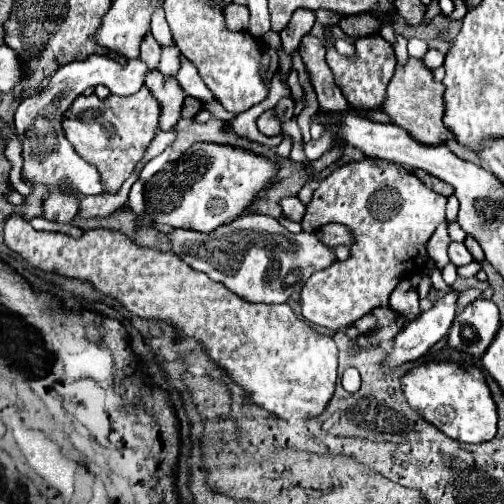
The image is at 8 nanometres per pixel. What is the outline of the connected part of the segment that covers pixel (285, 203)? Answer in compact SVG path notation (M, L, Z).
M296 196L283 198L281 209L283 215L294 222L300 222L305 213L305 205Z

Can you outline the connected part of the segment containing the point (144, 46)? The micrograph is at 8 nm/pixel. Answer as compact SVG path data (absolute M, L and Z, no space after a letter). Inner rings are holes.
M151 33L145 35L143 43L141 43L141 55L139 55L149 69L159 65L159 57L161 57L161 45L151 37Z

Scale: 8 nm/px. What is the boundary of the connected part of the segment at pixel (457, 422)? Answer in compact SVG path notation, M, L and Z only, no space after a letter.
M441 359L423 363L401 377L407 403L447 437L463 443L483 443L497 433L497 405L487 385L485 373L477 367L465 369L461 361Z

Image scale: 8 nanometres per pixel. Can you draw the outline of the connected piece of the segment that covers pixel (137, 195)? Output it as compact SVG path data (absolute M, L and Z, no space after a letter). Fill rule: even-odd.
M135 181L129 193L129 205L137 215L143 215L143 181Z

